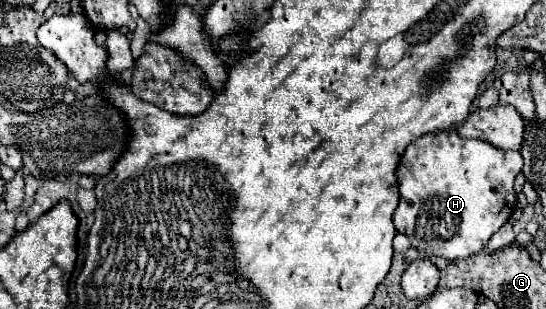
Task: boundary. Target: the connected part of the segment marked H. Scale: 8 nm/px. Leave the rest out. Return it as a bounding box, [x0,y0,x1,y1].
[393,130,523,260]

